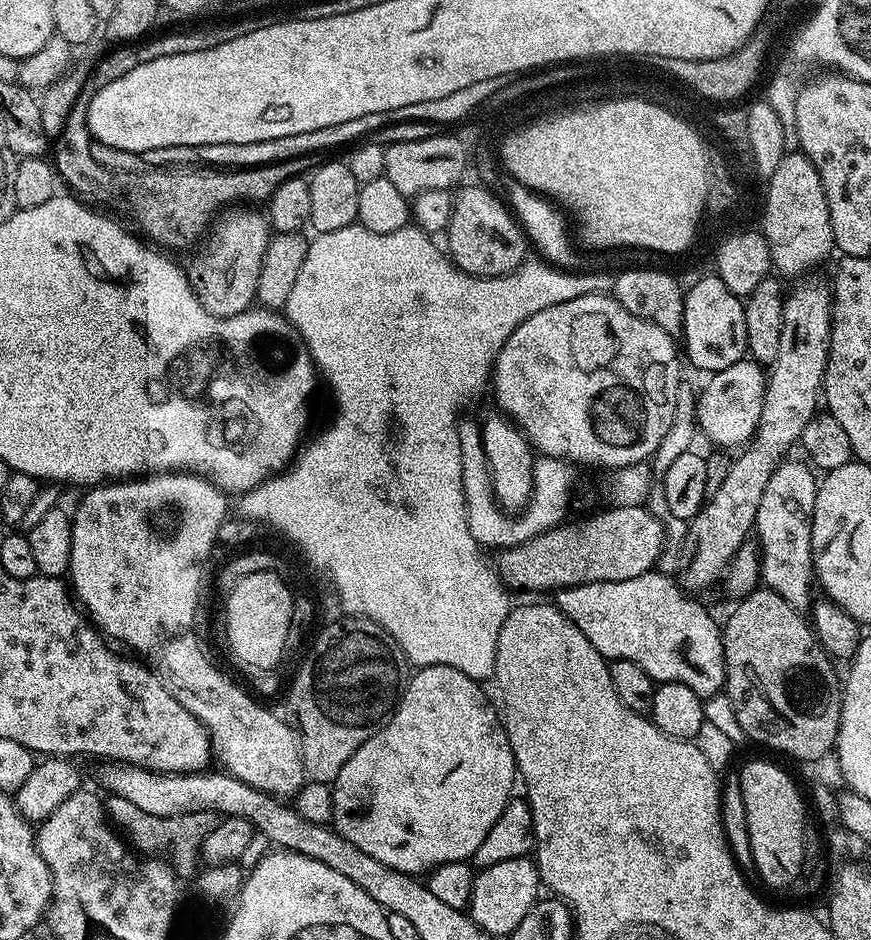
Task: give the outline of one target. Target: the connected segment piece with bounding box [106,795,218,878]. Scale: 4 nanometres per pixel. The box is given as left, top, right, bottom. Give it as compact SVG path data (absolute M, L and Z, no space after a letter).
M109 795L106 800L106 816L111 827L137 853L148 858L159 858L165 862L170 862L173 872L177 877L195 877L196 863L201 863L202 857L200 847L206 842L206 834L210 834L216 827L218 820L211 812L199 812L198 814L182 814L174 818L158 818L154 814L146 814L138 810L138 806L126 802L126 798L118 798Z

